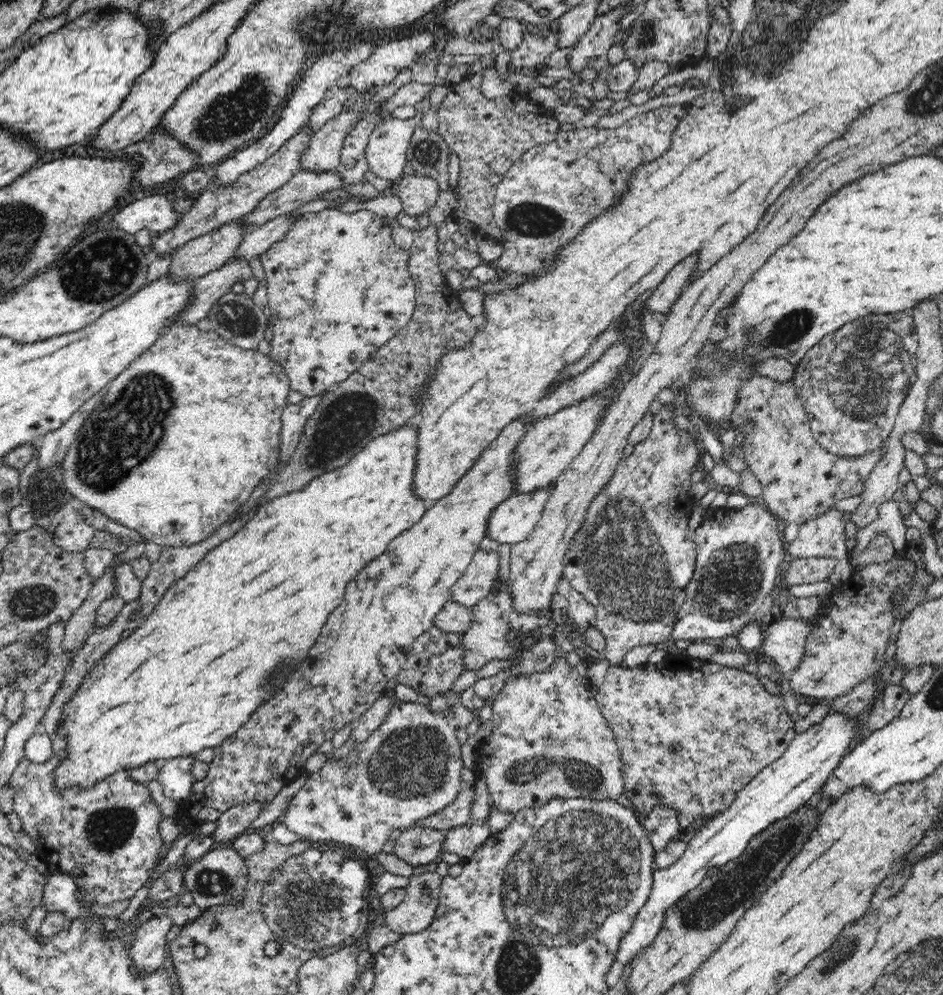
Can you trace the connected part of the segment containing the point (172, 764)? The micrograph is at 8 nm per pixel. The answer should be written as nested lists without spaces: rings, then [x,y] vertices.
[[[198,755],[176,756],[165,759],[160,764],[158,780],[163,786],[163,793],[173,802],[180,804],[192,792],[193,764]]]

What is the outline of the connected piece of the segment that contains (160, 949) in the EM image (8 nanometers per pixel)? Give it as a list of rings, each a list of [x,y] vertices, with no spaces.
[[[167,915],[153,916],[140,923],[136,930],[136,940],[129,949],[133,968],[139,972],[154,972],[156,966],[164,962],[164,952],[169,944],[167,936],[173,924]]]

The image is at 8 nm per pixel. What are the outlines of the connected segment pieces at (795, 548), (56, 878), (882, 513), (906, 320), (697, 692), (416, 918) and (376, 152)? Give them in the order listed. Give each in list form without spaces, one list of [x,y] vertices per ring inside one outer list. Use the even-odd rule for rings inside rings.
[[[834,507],[828,508],[822,516],[814,517],[812,520],[808,520],[807,523],[799,525],[798,536],[789,541],[790,547],[786,554],[788,560],[796,558],[808,558],[808,557],[834,557],[837,559],[836,568],[832,571],[828,581],[833,586],[837,586],[841,581],[848,580],[852,574],[852,566],[847,558],[848,546],[846,546],[846,531],[844,530],[844,522],[842,519],[843,513]]]
[[[53,871],[44,887],[44,906],[49,912],[64,910],[68,920],[89,914],[90,912],[76,901],[74,894],[78,889],[71,874]]]
[[[892,498],[882,502],[877,514],[876,520],[859,528],[856,531],[857,545],[853,551],[860,554],[867,548],[869,542],[880,532],[886,532],[887,535],[895,542],[896,546],[901,547],[907,541],[907,526],[904,525],[902,517],[900,517],[900,508],[898,502]]]
[[[896,312],[896,314],[870,314],[864,318],[858,318],[850,324],[841,326],[838,330],[827,334],[824,338],[820,339],[808,352],[804,358],[795,365],[795,373],[792,378],[798,399],[804,405],[806,414],[808,415],[811,431],[815,440],[822,448],[826,449],[829,453],[841,457],[857,457],[865,455],[866,453],[875,451],[876,449],[883,448],[884,441],[887,436],[892,432],[893,423],[896,420],[897,412],[905,400],[910,387],[916,380],[916,371],[914,367],[915,354],[919,342],[917,339],[917,332],[915,331],[915,322],[910,314],[904,312]]]
[[[667,654],[662,662],[658,662],[656,665],[646,663],[637,669],[621,668],[620,665],[610,664],[604,682],[599,688],[595,689],[595,699],[598,701],[601,713],[613,730],[614,735],[616,735],[616,743],[618,743],[618,749],[620,749],[620,754],[625,762],[623,768],[624,793],[632,800],[632,808],[643,817],[652,808],[665,804],[677,812],[682,828],[690,826],[694,822],[694,818],[712,816],[712,814],[719,814],[730,808],[739,792],[763,768],[778,760],[788,748],[788,744],[792,743],[792,740],[797,736],[794,729],[795,722],[792,721],[791,715],[784,707],[784,697],[781,694],[776,695],[767,691],[756,674],[751,674],[744,669],[726,667],[702,659],[691,658],[688,654],[686,656]]]
[[[425,872],[409,878],[406,897],[396,908],[385,912],[385,924],[396,937],[422,932],[435,917],[443,877]]]
[[[420,116],[407,120],[392,117],[370,134],[366,160],[376,177],[395,181],[409,172],[408,148],[420,124]]]

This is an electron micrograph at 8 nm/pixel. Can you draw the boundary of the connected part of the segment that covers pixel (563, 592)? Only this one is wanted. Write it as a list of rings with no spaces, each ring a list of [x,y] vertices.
[[[563,577],[558,586],[558,595],[566,598],[565,614],[574,618],[576,623],[586,628],[598,626],[598,612],[589,604],[576,589]]]

